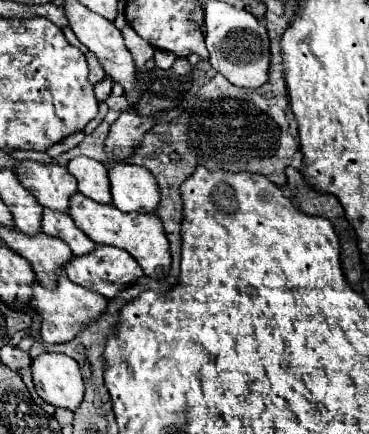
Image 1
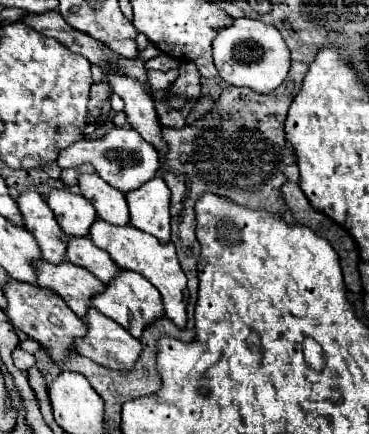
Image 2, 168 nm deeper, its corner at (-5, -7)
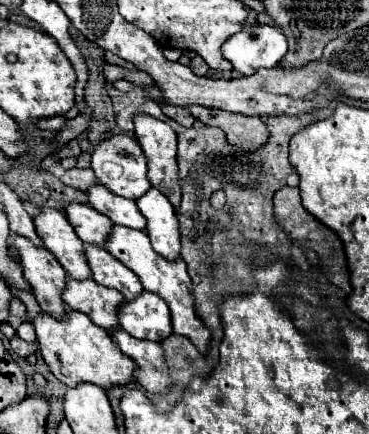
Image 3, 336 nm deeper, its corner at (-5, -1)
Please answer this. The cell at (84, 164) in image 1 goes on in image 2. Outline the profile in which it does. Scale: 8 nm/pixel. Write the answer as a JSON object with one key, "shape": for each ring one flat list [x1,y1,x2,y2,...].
{"shape":[[81,174,79,176,81,194,95,206,97,216,111,224,127,224,129,210,125,204,125,194,109,186,97,174]]}

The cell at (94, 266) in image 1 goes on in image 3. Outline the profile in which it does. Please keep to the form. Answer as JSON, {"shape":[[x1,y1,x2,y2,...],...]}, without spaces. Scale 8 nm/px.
{"shape":[[147,290,135,300,121,304,119,322,121,328,133,338,151,342,161,342,173,332,167,304,157,294]]}

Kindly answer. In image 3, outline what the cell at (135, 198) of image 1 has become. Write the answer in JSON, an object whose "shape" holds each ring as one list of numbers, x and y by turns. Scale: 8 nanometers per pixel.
{"shape":[[151,188,137,200,137,206,147,218,147,234,153,250,167,260,177,260,181,256,181,234,171,202,157,188]]}

